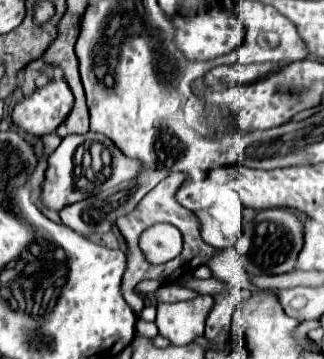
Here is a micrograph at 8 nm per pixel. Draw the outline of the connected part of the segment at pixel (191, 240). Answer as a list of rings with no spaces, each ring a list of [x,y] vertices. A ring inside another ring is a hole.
[[[171,174],[171,176],[167,176],[163,182],[159,182],[159,184],[139,202],[139,206],[137,206],[133,212],[129,212],[129,214],[125,214],[125,216],[121,216],[121,218],[117,220],[117,226],[119,226],[119,230],[121,230],[121,234],[125,236],[127,246],[129,246],[129,254],[127,254],[129,264],[127,264],[127,270],[125,270],[125,274],[123,274],[121,290],[123,290],[123,298],[125,298],[127,304],[133,308],[135,314],[139,314],[141,308],[143,308],[141,296],[133,292],[135,286],[137,286],[141,280],[157,280],[157,282],[161,282],[161,284],[163,284],[163,282],[165,282],[165,284],[173,284],[175,280],[179,280],[179,276],[191,274],[195,268],[199,268],[199,266],[203,266],[203,264],[209,264],[209,260],[217,254],[217,250],[215,250],[213,246],[209,246],[209,244],[203,242],[201,230],[199,230],[199,218],[197,218],[191,210],[187,210],[185,206],[181,206],[181,204],[177,202],[177,198],[175,198],[175,196],[177,196],[177,190],[181,188],[181,184],[183,184],[185,180],[187,180],[185,174]],[[157,222],[173,224],[173,226],[177,226],[179,232],[183,234],[183,252],[181,252],[175,260],[169,260],[169,262],[165,262],[165,264],[149,264],[147,258],[145,258],[145,254],[143,254],[141,248],[139,248],[139,236],[141,236],[147,228],[151,228],[153,224],[157,224]]]

